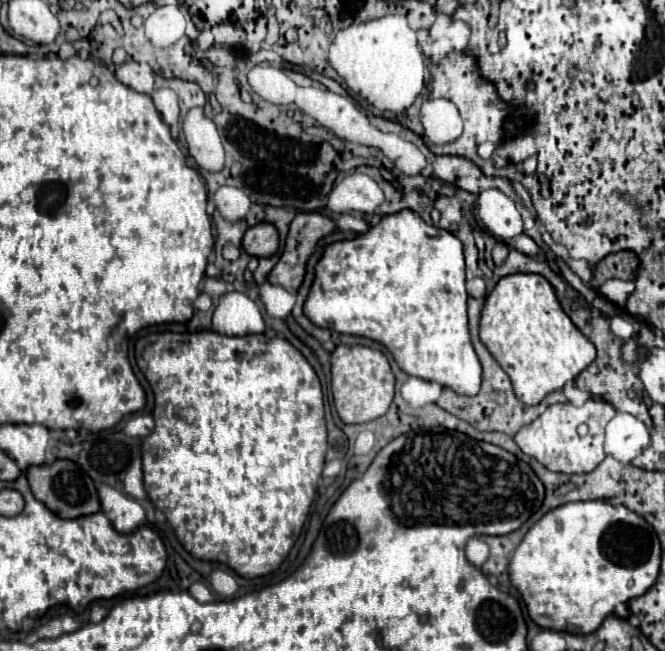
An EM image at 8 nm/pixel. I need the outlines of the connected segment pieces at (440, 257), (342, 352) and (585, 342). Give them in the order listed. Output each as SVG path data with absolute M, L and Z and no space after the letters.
M401 210L397 214L383 216L381 222L371 226L365 234L361 234L353 240L343 240L343 242L329 244L325 248L323 258L315 266L315 282L313 282L309 298L305 302L305 316L321 328L331 328L331 330L337 330L341 334L355 334L355 336L365 336L365 338L371 338L375 342L381 342L393 354L399 368L403 372L407 372L409 376L417 376L417 378L423 378L423 380L429 380L429 382L437 382L437 384L441 384L445 388L451 388L457 394L465 394L465 396L473 396L481 390L481 362L479 362L479 358L473 350L473 344L471 344L471 338L469 338L469 326L467 326L467 290L465 290L463 244L451 232L427 224L413 210Z
M337 346L331 354L331 390L339 418L345 424L363 424L389 410L395 394L395 376L381 350L369 346Z
M511 274L501 278L491 290L491 294L485 298L479 336L493 354L493 358L509 374L517 398L527 406L537 406L547 394L561 390L567 380L577 378L577 374L595 360L593 342L589 342L589 338L585 338L581 330L577 330L577 326L565 314L555 294L555 288L541 274Z

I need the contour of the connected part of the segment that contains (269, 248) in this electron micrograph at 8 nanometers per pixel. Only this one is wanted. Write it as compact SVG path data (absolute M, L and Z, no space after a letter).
M257 224L243 236L243 250L249 256L269 258L279 250L279 232L273 224Z

